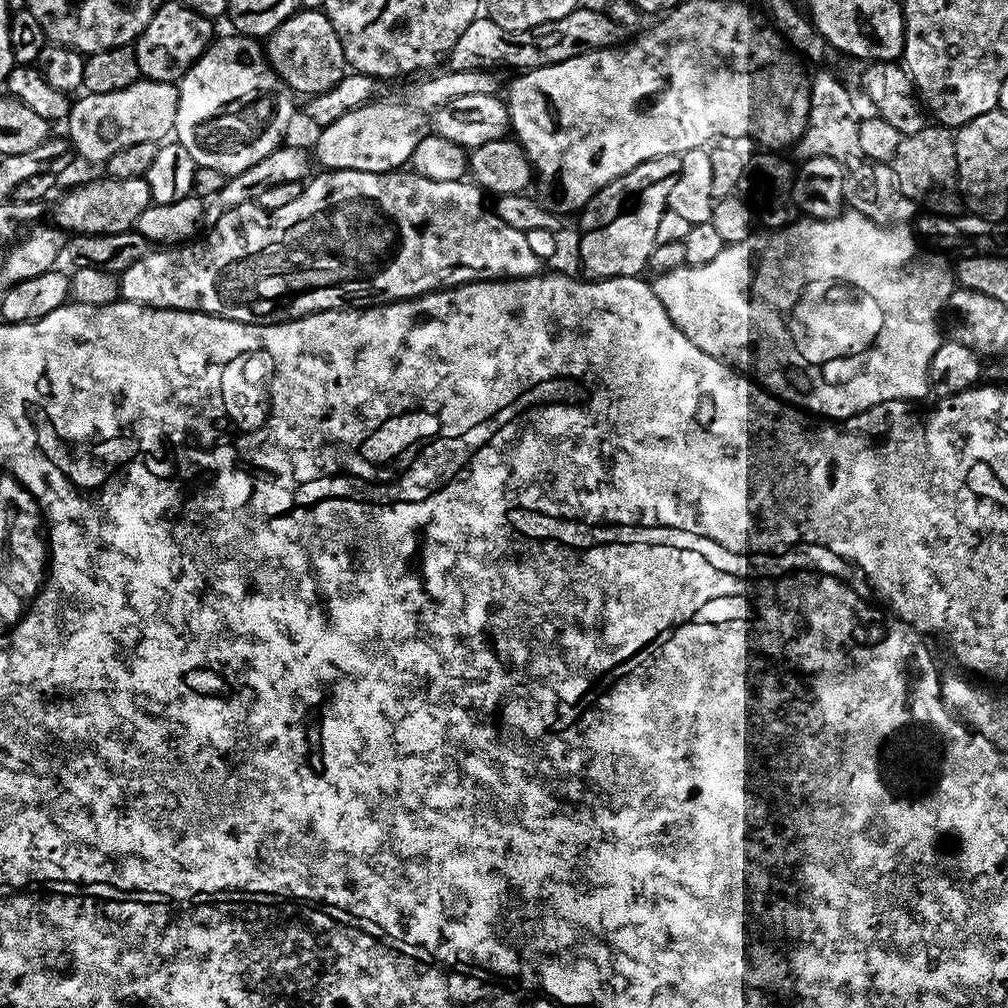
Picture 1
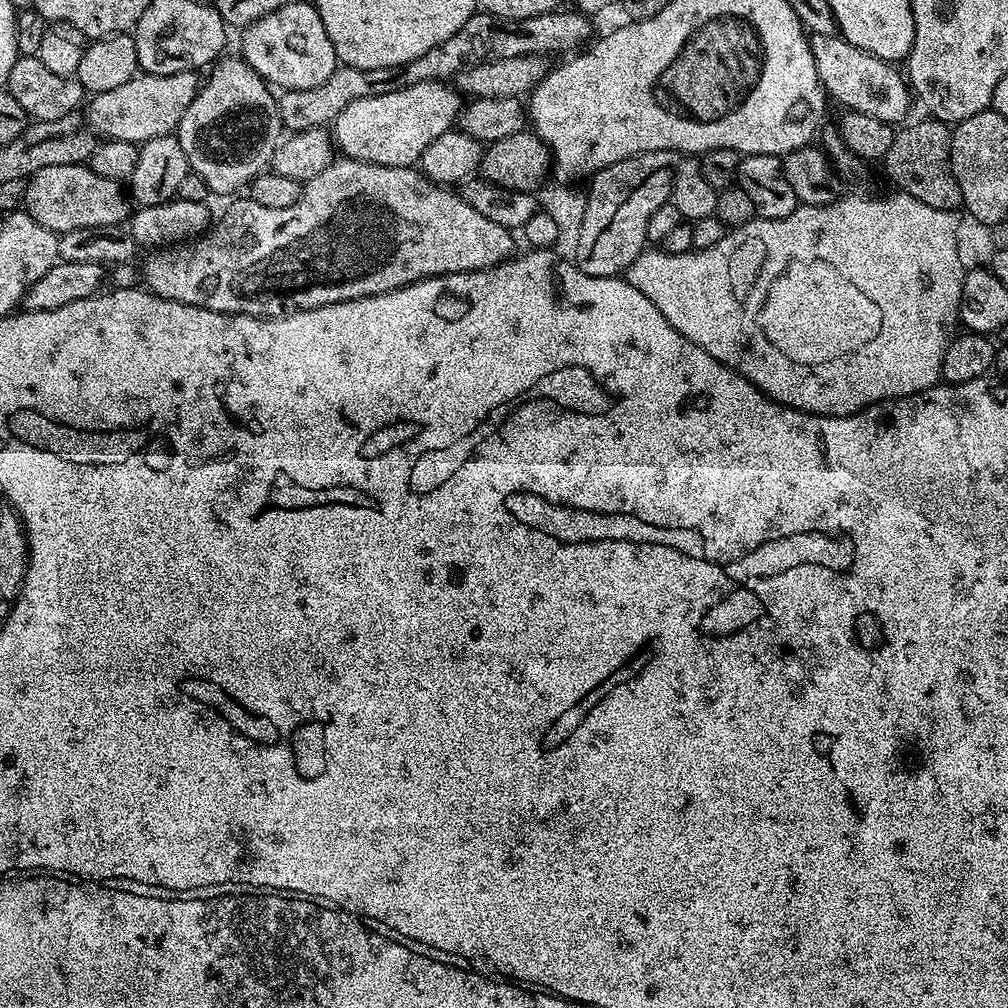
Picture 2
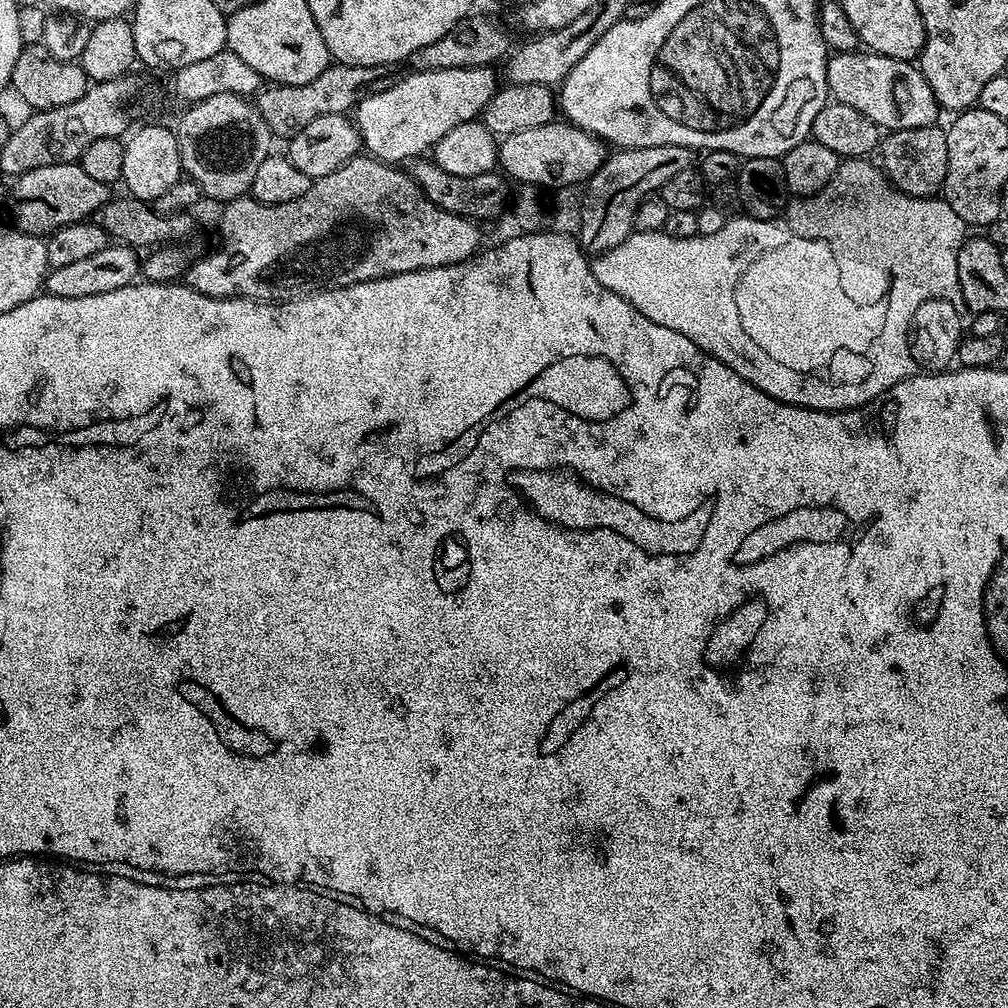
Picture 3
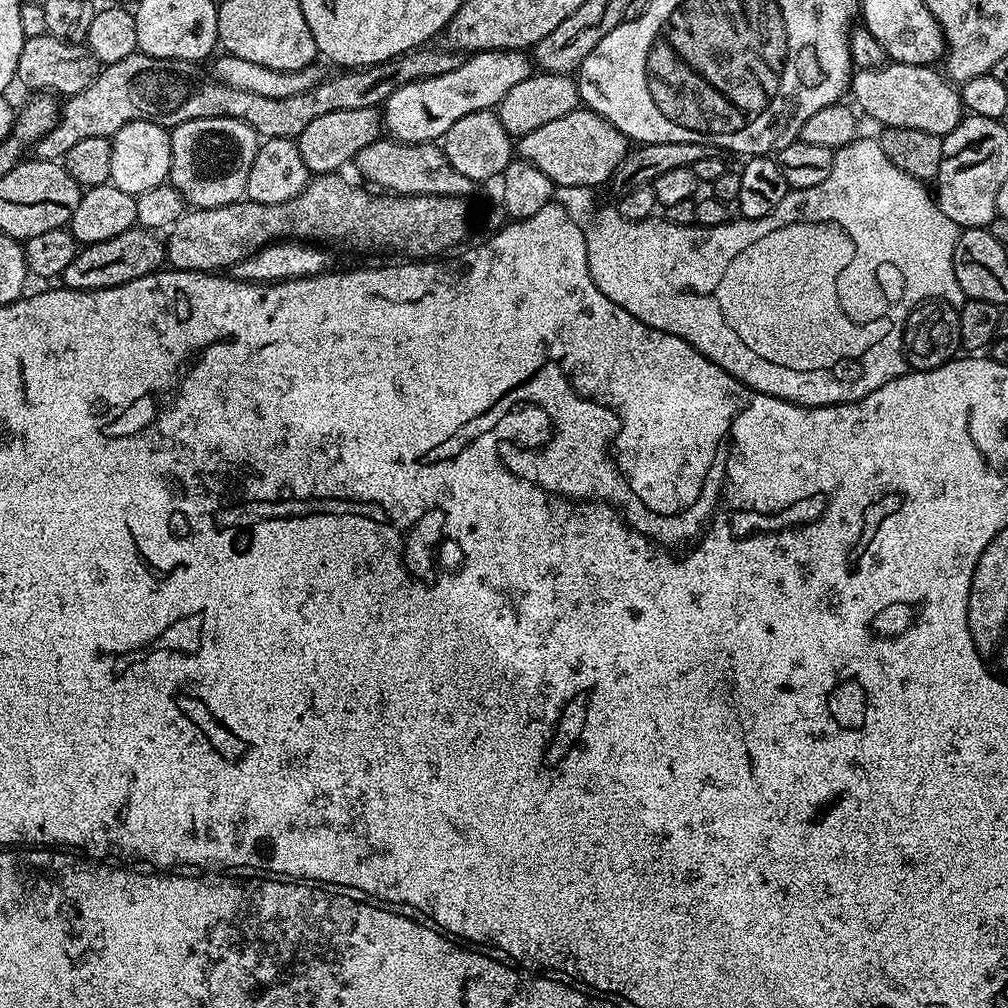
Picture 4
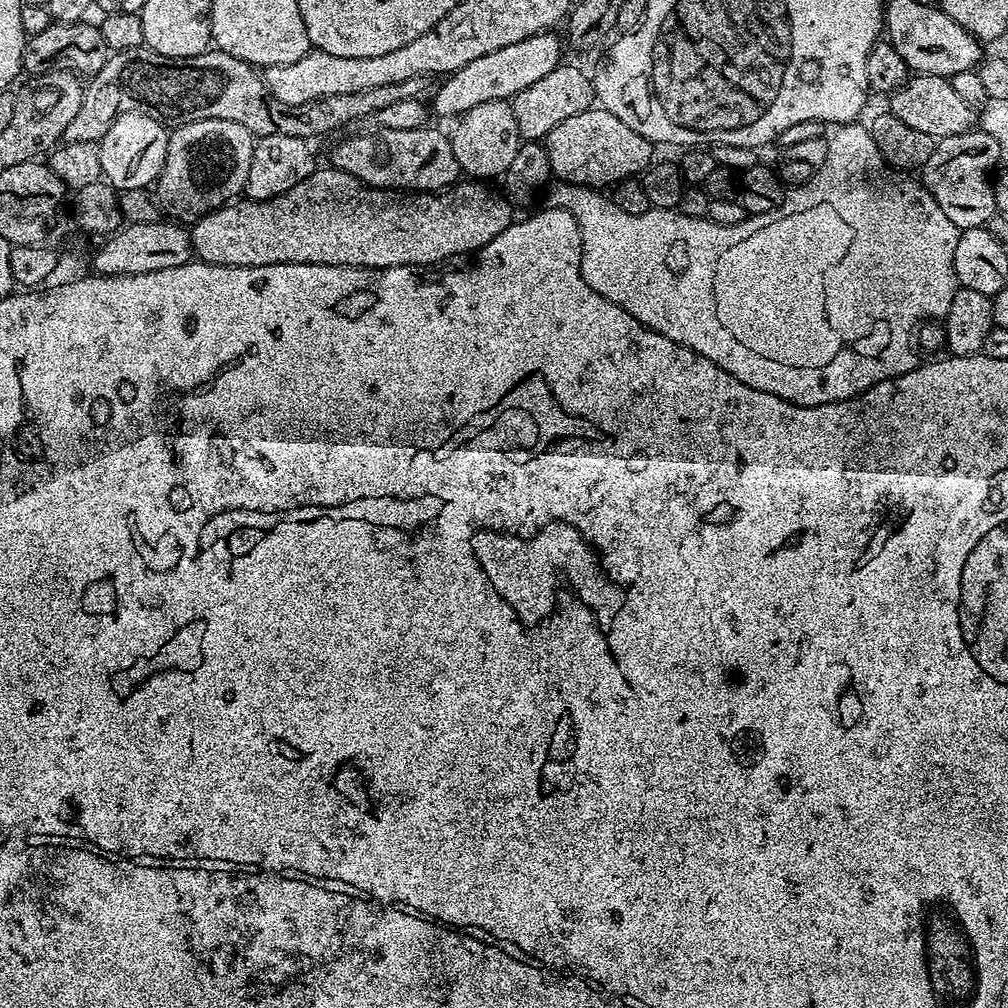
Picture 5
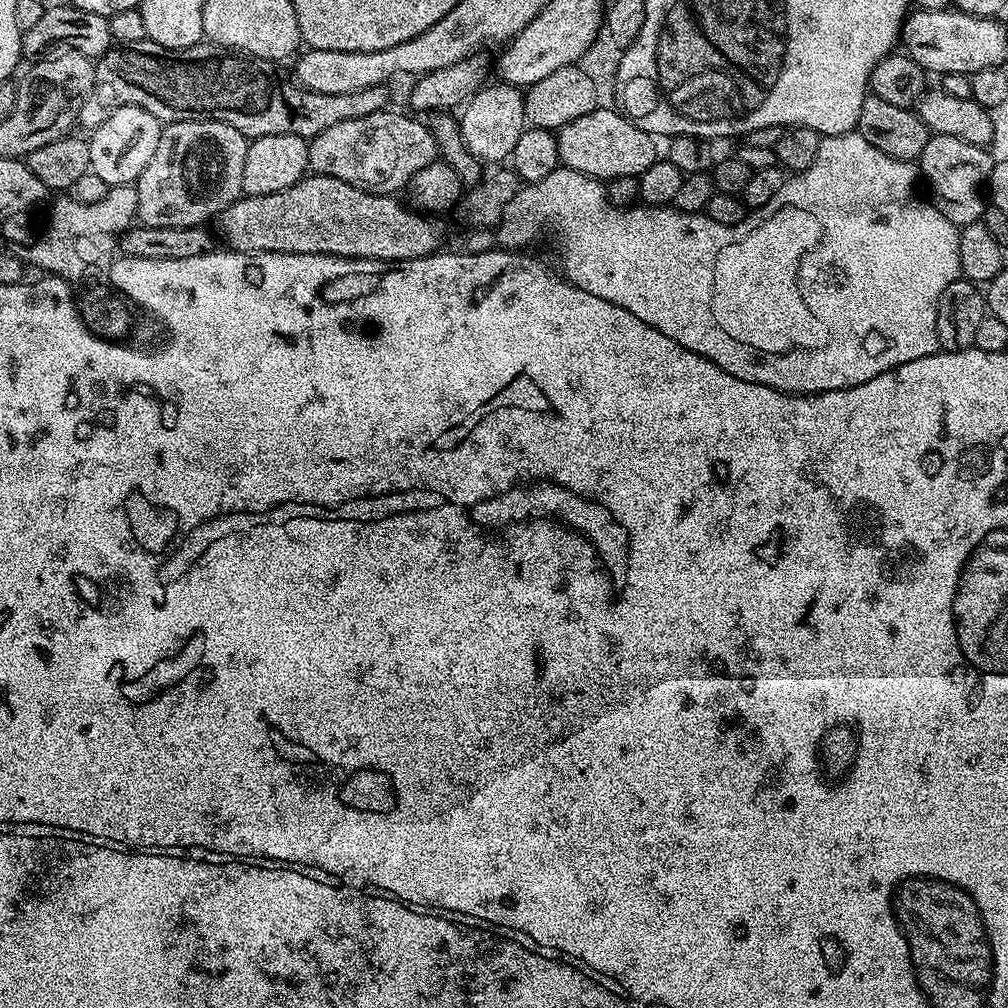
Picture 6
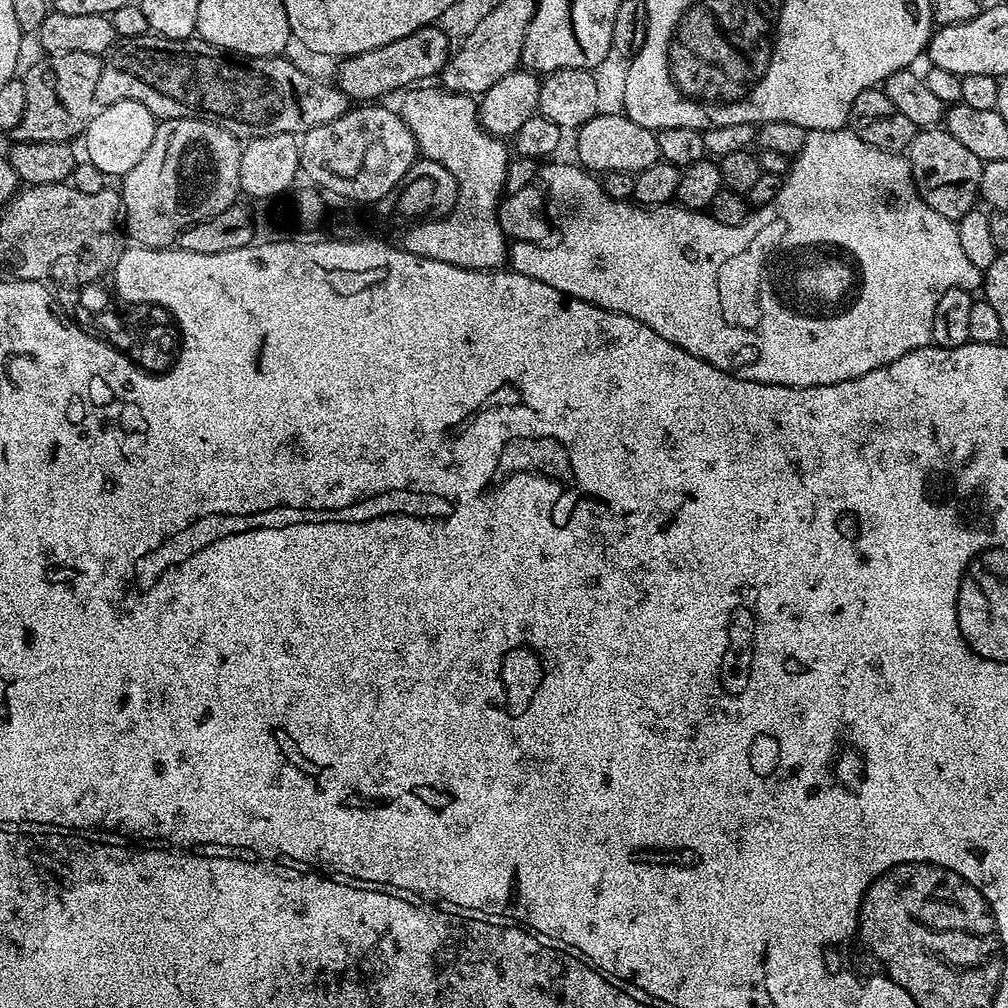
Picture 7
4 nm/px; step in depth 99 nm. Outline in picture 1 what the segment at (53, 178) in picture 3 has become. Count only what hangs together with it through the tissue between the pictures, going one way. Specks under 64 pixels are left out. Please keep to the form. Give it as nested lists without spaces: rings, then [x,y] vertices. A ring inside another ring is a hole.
[[[103,178],[104,180],[88,180],[85,184],[80,184],[77,188],[72,188],[56,204],[55,227],[64,229],[68,234],[118,234],[119,232],[133,231],[138,222],[138,214],[146,210],[152,203],[150,186],[147,179],[144,178],[126,178],[125,180],[113,180]]]

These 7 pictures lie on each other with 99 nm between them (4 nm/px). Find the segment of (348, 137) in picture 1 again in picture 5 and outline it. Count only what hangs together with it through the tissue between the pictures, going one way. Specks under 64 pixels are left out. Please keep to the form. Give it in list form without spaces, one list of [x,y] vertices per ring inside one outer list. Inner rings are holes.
[[[551,31],[539,32],[537,36],[530,38],[522,38],[522,42],[514,42],[514,46],[502,46],[502,50],[494,50],[494,54],[486,54],[482,58],[474,58],[474,62],[470,62],[466,66],[462,66],[456,72],[451,73],[447,77],[448,80],[440,89],[437,87],[436,92],[436,108],[434,104],[434,112],[440,116],[459,117],[465,112],[469,112],[474,106],[478,106],[482,102],[490,102],[491,100],[511,101],[513,96],[517,96],[522,90],[526,90],[526,86],[531,86],[533,82],[538,82],[538,78],[542,78],[545,74],[550,74],[550,70],[554,70],[562,62],[560,56],[560,40]]]

